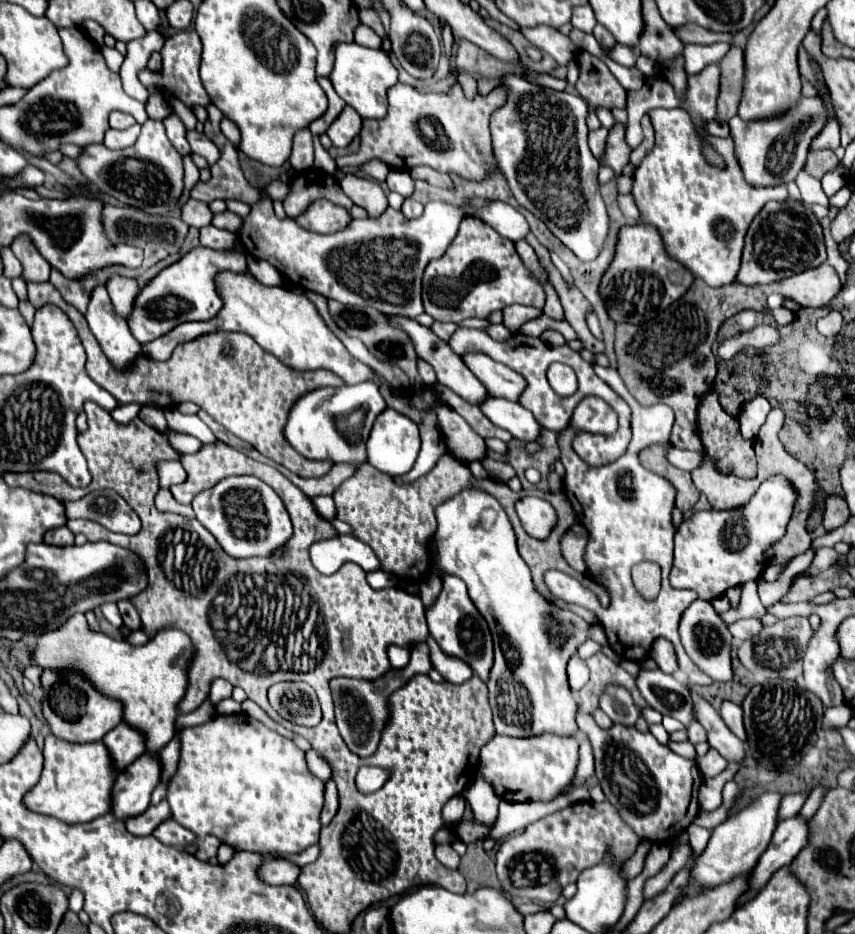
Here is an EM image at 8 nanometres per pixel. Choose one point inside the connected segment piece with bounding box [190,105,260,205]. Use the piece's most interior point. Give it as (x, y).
(227, 182)

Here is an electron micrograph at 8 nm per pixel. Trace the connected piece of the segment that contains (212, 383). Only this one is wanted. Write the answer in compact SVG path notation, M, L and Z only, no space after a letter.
M48 281L42 285L28 285L28 299L36 309L44 307L46 303L52 303L68 315L86 349L88 361L85 368L88 375L102 389L106 389L118 403L158 403L162 407L172 407L184 401L192 401L200 409L210 413L230 433L250 443L256 451L284 465L292 473L300 477L322 477L330 471L330 465L326 465L326 461L304 461L304 457L298 457L298 453L294 453L294 449L286 445L282 429L286 425L286 411L290 409L296 397L318 387L342 385L342 381L338 381L334 373L304 371L304 375L300 377L278 357L264 351L246 333L210 333L206 337L200 337L198 341L178 345L166 363L152 361L142 355L136 359L132 369L120 372L106 361L106 355L98 349L98 341L94 341L94 335L90 333L86 319L72 305L60 301L60 293Z

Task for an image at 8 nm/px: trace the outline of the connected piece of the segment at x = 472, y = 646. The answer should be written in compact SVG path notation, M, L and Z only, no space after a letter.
M444 573L440 577L442 577L442 591L440 591L436 603L426 613L430 635L438 641L438 645L442 647L444 653L464 659L474 669L474 673L486 681L492 659L494 659L490 629L484 621L484 617L478 613L478 609L470 601L470 597L466 593L466 585L458 577L448 575L448 573Z

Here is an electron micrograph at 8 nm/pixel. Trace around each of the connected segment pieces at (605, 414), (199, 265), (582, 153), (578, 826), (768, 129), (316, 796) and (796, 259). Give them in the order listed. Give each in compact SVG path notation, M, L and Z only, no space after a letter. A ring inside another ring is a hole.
M594 365L596 375L606 381L620 397L630 405L632 409L632 443L630 451L626 451L618 461L602 467L592 467L584 463L572 449L572 439L576 431L610 431L610 425L614 421L612 407L604 403L602 399L589 396L583 399L572 415L570 429L564 429L560 433L560 449L562 449L562 463L566 467L566 479L564 479L564 493L568 501L572 503L580 523L586 527L589 533L588 547L586 547L586 565L588 575L598 581L602 587L608 589L612 597L612 605L606 609L606 613L598 613L598 621L602 623L608 643L614 649L614 653L622 659L630 661L642 661L648 657L650 647L654 639L666 637L674 643L674 649L678 653L680 669L688 675L690 685L710 685L712 679L702 673L692 659L686 655L680 635L678 635L678 623L682 613L688 609L692 601L698 599L694 591L682 591L672 589L668 583L668 573L672 569L672 549L674 549L674 527L672 527L672 507L676 489L672 483L640 465L638 453L650 445L666 445L670 443L670 431L674 423L674 413L668 405L640 405L626 389L622 377L614 367L600 367ZM640 561L652 561L662 565L662 589L660 595L652 601L640 597L636 591L630 569L632 565Z
M196 247L196 249L188 251L178 263L164 269L156 279L152 279L144 287L144 291L140 293L140 297L134 305L134 313L130 315L130 321L128 321L132 335L140 343L150 343L180 323L212 319L222 307L222 299L220 299L220 295L216 291L216 283L214 283L216 275L222 271L246 273L248 267L246 267L244 253L242 251L216 253L206 247Z
M506 75L504 85L510 87L504 109L494 111L490 119L494 157L516 197L516 201L546 223L554 237L558 237L580 261L594 261L608 233L608 215L598 189L598 160L588 149L586 103L578 95L566 91L552 91L538 83L524 81L518 75Z
M580 801L534 821L522 835L508 837L496 853L496 873L502 889L512 897L528 897L550 905L584 869L602 861L606 851L612 851L618 861L626 861L634 855L638 841L640 837L608 801Z
M800 97L800 101L792 109L768 119L742 121L740 117L732 117L728 121L730 135L734 139L736 155L746 181L750 181L750 185L764 187L794 181L804 167L814 137L824 129L828 121L830 117L826 113L826 103L820 97Z
M244 713L216 715L208 723L186 727L180 733L180 741L180 763L174 781L170 781L168 805L172 817L196 833L196 837L214 835L234 851L260 853L264 859L288 859L318 841L326 781L308 771L306 753L294 741L278 735L260 721L252 723Z
M788 199L784 203L770 201L754 217L746 233L742 267L738 271L736 281L744 285L764 285L792 277L806 269L814 269L824 261L826 261L824 233L812 209L806 203L794 199Z

